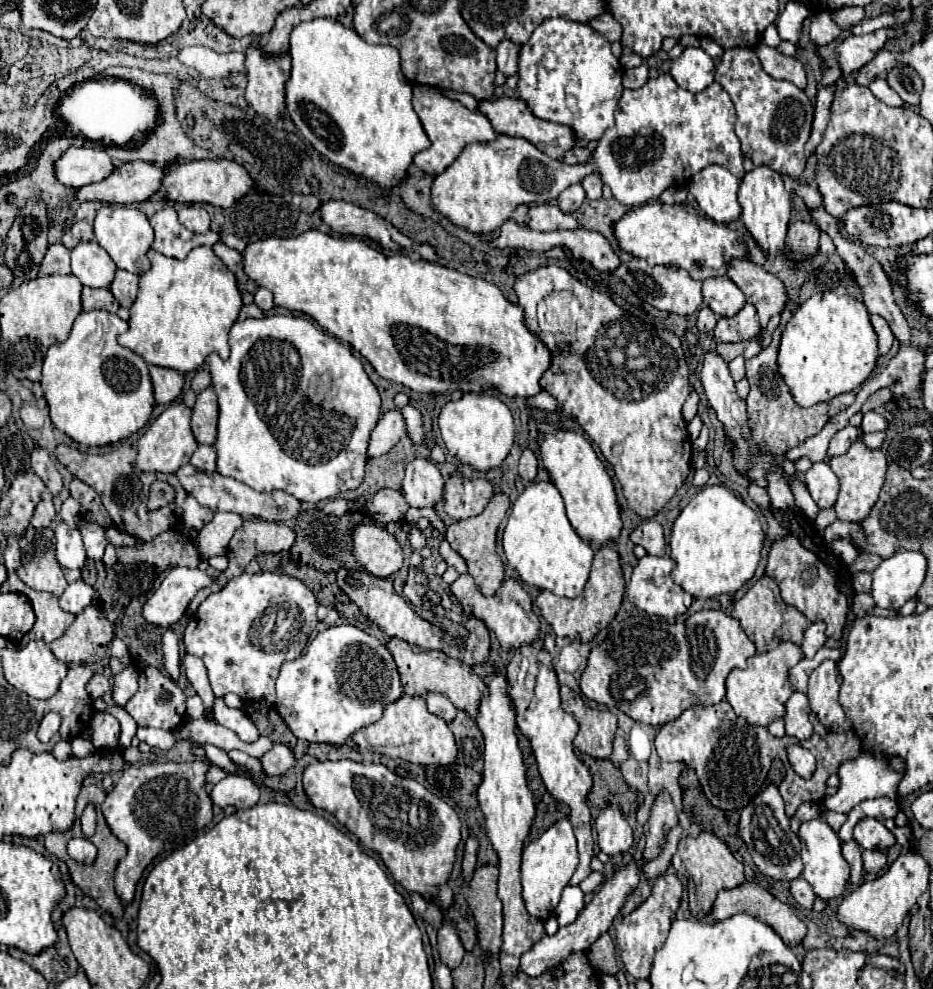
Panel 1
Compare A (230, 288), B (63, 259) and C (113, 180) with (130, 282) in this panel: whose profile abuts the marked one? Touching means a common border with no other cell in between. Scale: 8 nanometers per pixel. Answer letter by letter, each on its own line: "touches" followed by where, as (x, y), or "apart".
A: touches (137, 293)
B: apart
C: apart

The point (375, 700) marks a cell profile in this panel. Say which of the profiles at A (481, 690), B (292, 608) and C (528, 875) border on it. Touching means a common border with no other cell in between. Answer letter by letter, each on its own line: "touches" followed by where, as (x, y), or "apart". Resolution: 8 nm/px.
A: touches (397, 666)
B: touches (279, 672)
C: apart

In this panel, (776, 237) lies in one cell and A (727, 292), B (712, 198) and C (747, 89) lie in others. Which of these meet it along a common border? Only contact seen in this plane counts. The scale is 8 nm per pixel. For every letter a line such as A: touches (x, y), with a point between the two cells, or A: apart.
A: apart
B: touches (738, 200)
C: touches (770, 167)

